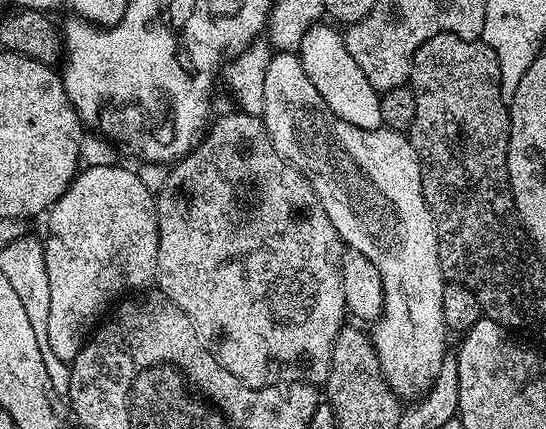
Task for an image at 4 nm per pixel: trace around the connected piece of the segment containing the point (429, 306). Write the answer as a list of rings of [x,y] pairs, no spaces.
[[[276,51],[272,53],[272,61],[269,63],[268,70],[266,71],[266,99],[264,100],[264,115],[262,120],[272,135],[272,142],[278,151],[278,155],[282,155],[282,159],[286,159],[291,165],[295,165],[296,168],[307,177],[309,183],[312,184],[312,190],[318,195],[318,199],[322,203],[322,207],[326,211],[330,223],[336,228],[337,238],[339,238],[341,242],[344,240],[345,243],[348,244],[347,248],[351,250],[351,252],[358,253],[365,261],[374,263],[374,267],[380,276],[380,286],[384,289],[384,295],[382,298],[382,308],[375,318],[375,320],[377,319],[376,326],[370,329],[370,340],[373,348],[376,349],[376,355],[378,357],[378,363],[380,364],[380,370],[384,376],[384,382],[392,389],[393,396],[404,403],[415,402],[427,394],[429,387],[434,383],[434,379],[438,375],[438,371],[444,362],[444,354],[446,352],[444,333],[446,334],[446,326],[444,324],[444,316],[442,315],[442,291],[446,284],[446,278],[440,269],[440,260],[438,259],[436,225],[432,222],[432,216],[430,215],[428,204],[422,191],[420,158],[416,156],[411,140],[409,140],[403,132],[395,129],[386,129],[383,127],[378,129],[359,129],[350,123],[346,123],[346,119],[338,119],[338,115],[334,115],[334,111],[330,111],[330,107],[326,107],[322,95],[318,95],[318,87],[314,87],[314,83],[310,83],[306,71],[300,65],[299,56],[292,51]]]

